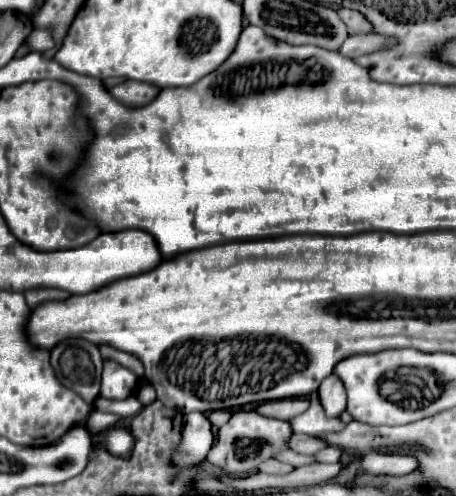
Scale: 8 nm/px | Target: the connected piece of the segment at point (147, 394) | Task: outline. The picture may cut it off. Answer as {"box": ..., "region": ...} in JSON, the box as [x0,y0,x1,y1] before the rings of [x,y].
{"box":[137,384,157,406],"region":[[[147,384],[138,391],[137,398],[144,406],[150,405],[157,399],[156,391],[152,385]]]}

